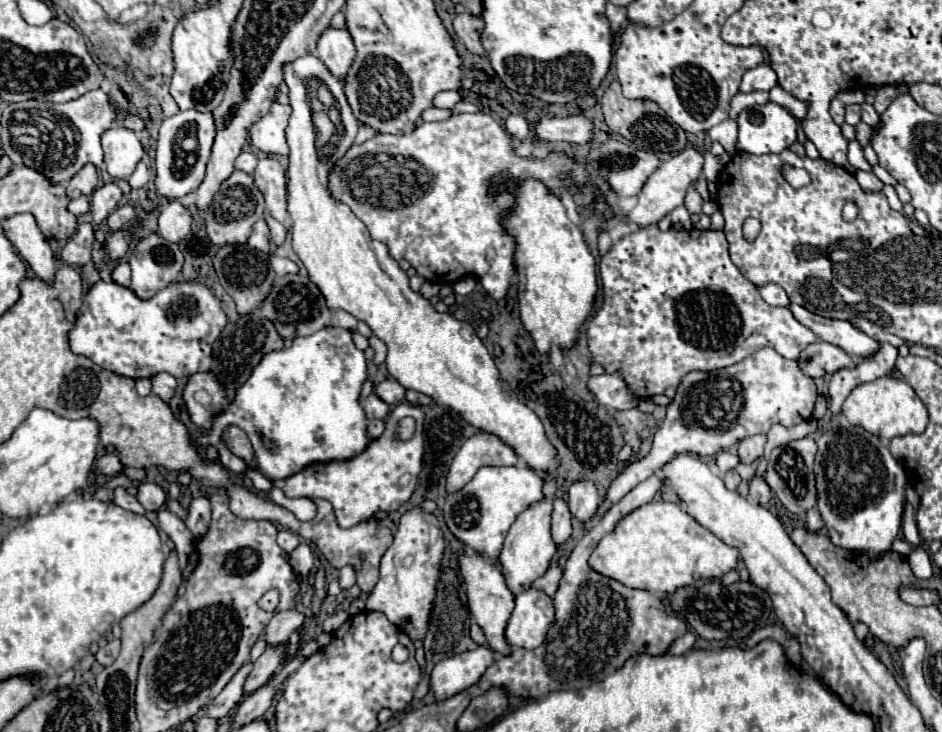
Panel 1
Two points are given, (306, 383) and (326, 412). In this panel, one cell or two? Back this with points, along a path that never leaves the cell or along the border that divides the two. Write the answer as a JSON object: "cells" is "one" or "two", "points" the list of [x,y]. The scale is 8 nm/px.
{"cells":"one","points":[[320,394]]}

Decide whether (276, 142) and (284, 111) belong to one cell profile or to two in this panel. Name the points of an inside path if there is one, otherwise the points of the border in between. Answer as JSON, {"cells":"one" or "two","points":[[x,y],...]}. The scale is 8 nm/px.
{"cells":"one","points":[[279,127]]}

